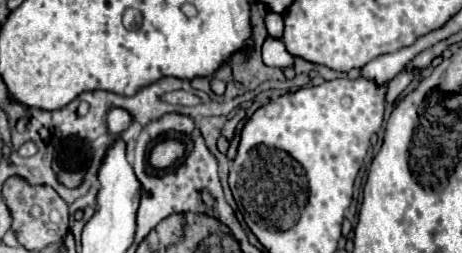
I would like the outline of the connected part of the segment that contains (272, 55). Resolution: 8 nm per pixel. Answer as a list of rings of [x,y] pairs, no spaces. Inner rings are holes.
[[[267,35],[265,43],[261,47],[261,53],[263,53],[265,65],[271,65],[271,67],[291,67],[293,65],[293,57],[287,53],[283,41],[275,39],[271,35]]]

